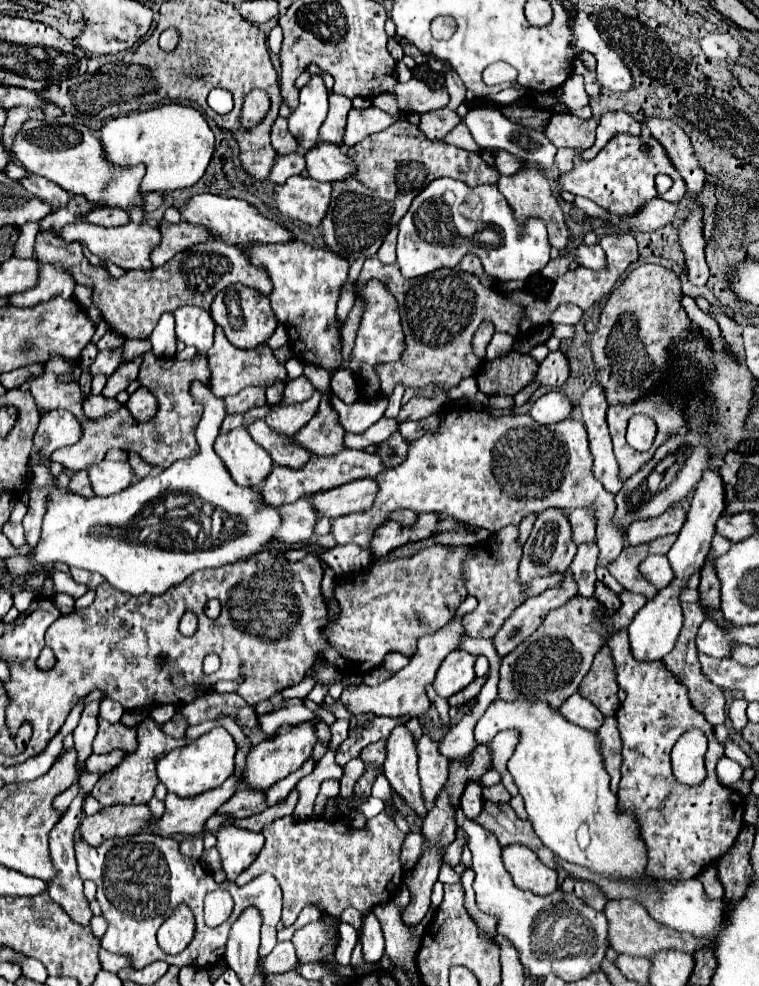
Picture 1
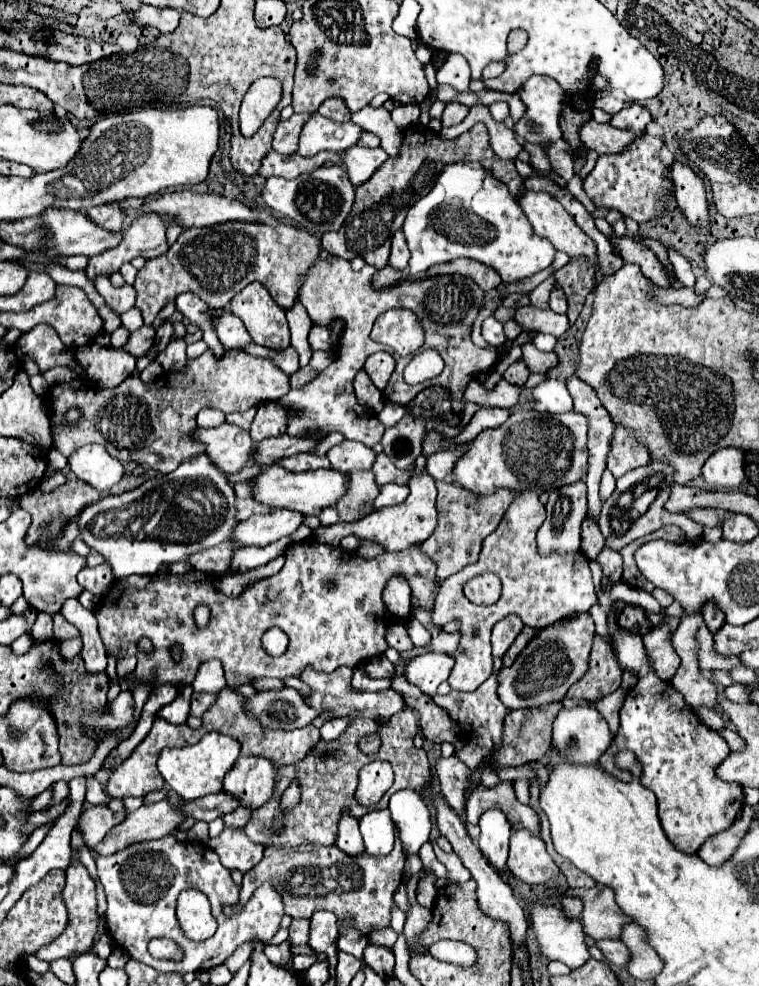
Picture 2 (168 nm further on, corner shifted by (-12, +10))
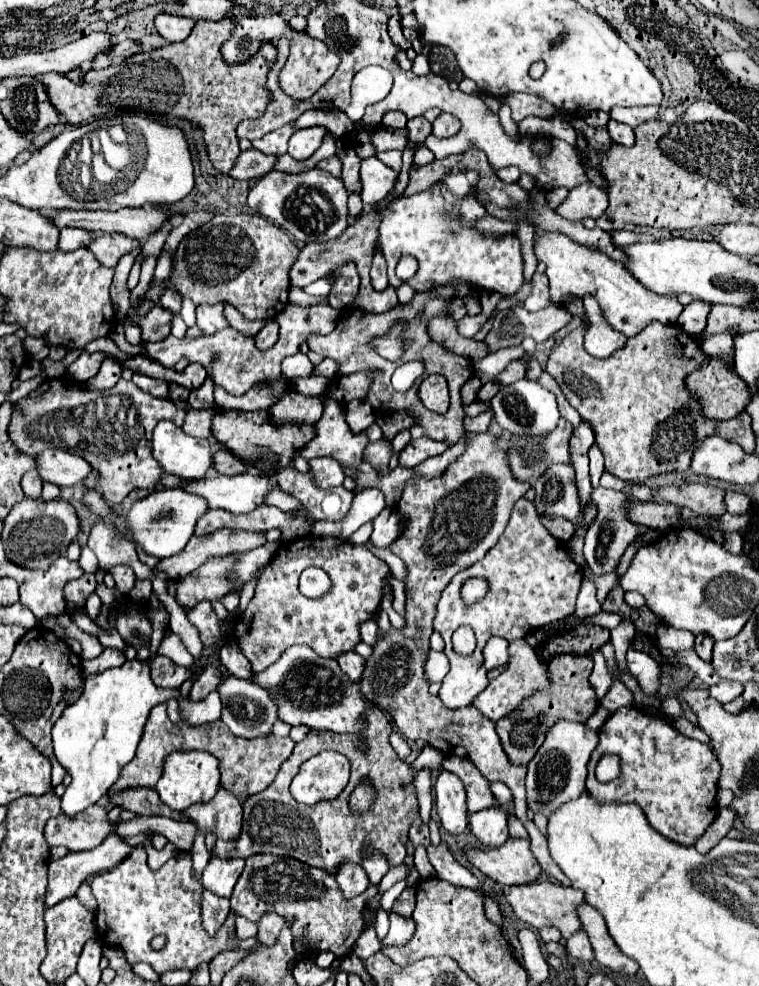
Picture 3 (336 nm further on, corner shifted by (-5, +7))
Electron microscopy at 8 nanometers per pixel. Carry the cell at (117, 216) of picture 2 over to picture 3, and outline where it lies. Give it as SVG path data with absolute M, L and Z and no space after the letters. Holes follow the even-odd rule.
M62 229L60 231L60 251L76 251L80 247L88 247L94 239L94 233L88 233L86 229Z

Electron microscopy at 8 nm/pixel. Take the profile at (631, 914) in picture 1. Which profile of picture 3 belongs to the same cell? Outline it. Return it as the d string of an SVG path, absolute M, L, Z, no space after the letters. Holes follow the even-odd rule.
M536 881L536 883L528 883L528 885L504 887L504 895L514 909L514 915L520 921L526 921L528 925L532 925L532 929L540 931L542 927L552 925L552 927L558 927L562 931L564 939L572 937L572 933L576 933L576 931L584 931L580 925L580 917L576 913L578 905L586 903L584 893L580 893L580 889L562 887L562 885L550 883L550 881Z

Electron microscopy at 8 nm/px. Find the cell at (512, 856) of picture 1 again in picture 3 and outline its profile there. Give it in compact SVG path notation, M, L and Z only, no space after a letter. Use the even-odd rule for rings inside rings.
M508 839L496 849L466 851L470 863L500 885L526 885L540 877L542 869L530 851L528 839Z

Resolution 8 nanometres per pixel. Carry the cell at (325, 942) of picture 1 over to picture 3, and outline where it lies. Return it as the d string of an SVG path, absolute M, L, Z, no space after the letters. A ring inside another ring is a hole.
M268 913L268 915L264 915L264 917L258 921L258 925L260 925L258 939L260 939L264 945L274 947L274 943L276 943L278 937L280 937L280 929L284 929L284 925L286 925L286 919L280 917L280 915L276 915L276 913Z

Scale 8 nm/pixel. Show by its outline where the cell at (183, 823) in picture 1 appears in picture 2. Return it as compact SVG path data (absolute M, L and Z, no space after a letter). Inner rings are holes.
M163 800L157 804L141 806L139 810L127 814L127 818L111 832L107 832L107 836L93 850L99 856L109 856L137 842L157 840L173 834L183 820L185 818L177 810L171 810L171 806L167 806Z

